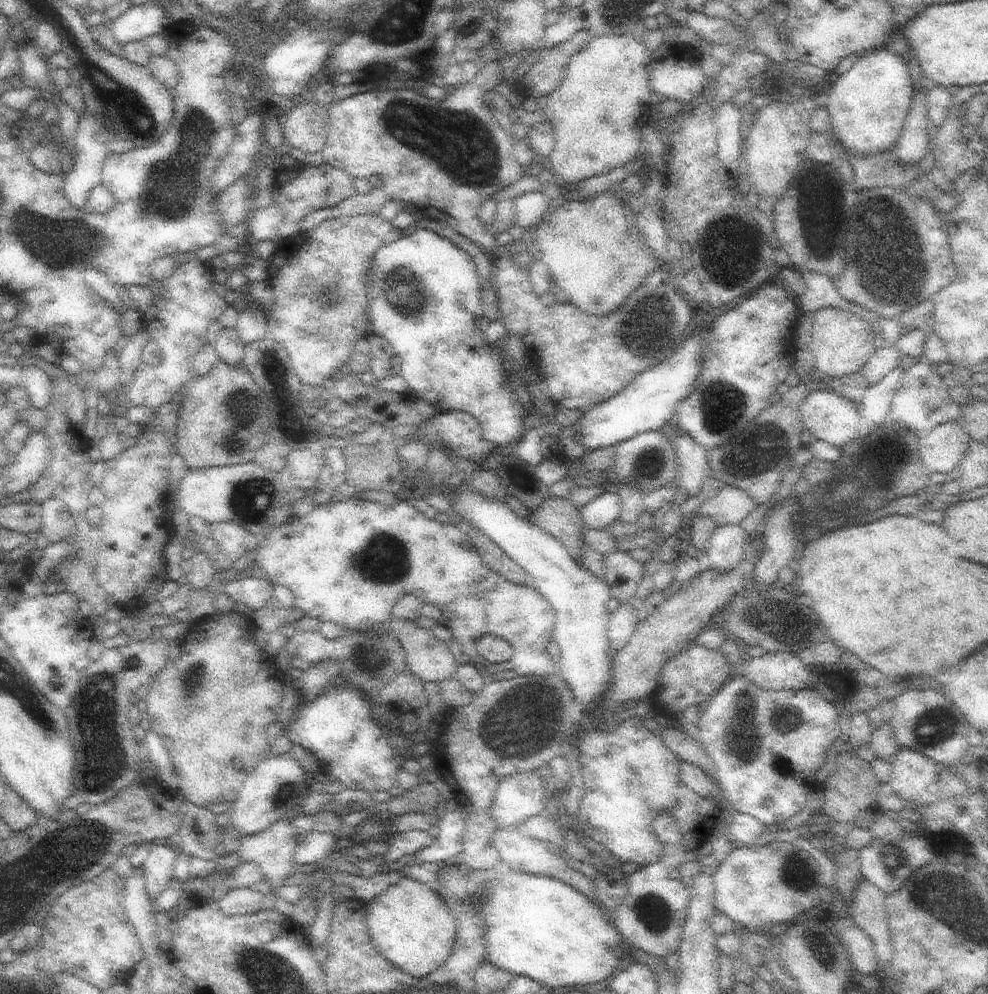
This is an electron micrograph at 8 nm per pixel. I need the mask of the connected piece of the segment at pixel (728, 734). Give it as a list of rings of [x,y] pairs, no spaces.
[[[745,656],[743,660],[745,660],[743,664],[735,666],[727,684],[705,704],[701,720],[697,724],[699,728],[697,740],[703,746],[703,752],[715,764],[715,778],[717,784],[723,788],[727,804],[735,812],[755,816],[765,826],[767,824],[781,826],[793,814],[799,814],[799,810],[805,808],[811,796],[821,792],[819,784],[815,782],[815,772],[817,768],[829,768],[833,744],[841,740],[839,710],[835,710],[831,702],[825,700],[825,696],[813,688],[781,692],[757,688],[743,674],[745,672],[743,666],[751,658]]]

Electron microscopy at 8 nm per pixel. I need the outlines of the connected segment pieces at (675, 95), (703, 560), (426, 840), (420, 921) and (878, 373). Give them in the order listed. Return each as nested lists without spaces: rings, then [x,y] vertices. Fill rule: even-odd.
[[[675,42],[661,60],[651,60],[649,90],[653,90],[653,98],[677,100],[677,102],[683,104],[685,110],[695,106],[701,100],[703,90],[709,86],[709,80],[701,72],[699,62],[701,62],[701,50],[699,48],[691,48],[691,46],[683,44],[683,42]]]
[[[739,524],[719,526],[713,532],[709,548],[701,550],[701,556],[697,556],[697,564],[699,564],[701,572],[733,570],[743,560],[749,542],[751,542],[751,538],[739,528]]]
[[[407,830],[403,834],[399,832],[391,832],[391,846],[387,848],[385,856],[383,856],[383,868],[389,864],[389,862],[395,862],[399,860],[401,856],[405,854],[417,854],[421,850],[425,850],[429,844],[433,844],[437,840],[435,834],[431,832],[419,832],[419,830]]]
[[[403,878],[399,884],[389,886],[365,906],[365,922],[369,926],[371,942],[379,954],[389,958],[397,968],[405,970],[411,978],[429,976],[453,954],[457,940],[457,916],[431,884]]]
[[[881,344],[877,348],[877,352],[869,358],[869,362],[861,368],[861,378],[867,384],[867,388],[877,386],[891,370],[899,368],[901,362],[901,352],[897,350],[897,346],[887,346]]]

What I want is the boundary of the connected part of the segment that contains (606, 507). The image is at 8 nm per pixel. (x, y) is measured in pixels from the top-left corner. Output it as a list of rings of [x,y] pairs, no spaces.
[[[605,488],[601,492],[601,496],[597,496],[593,502],[589,502],[587,506],[579,508],[581,518],[585,522],[585,528],[591,530],[607,530],[621,514],[621,498],[615,490]]]

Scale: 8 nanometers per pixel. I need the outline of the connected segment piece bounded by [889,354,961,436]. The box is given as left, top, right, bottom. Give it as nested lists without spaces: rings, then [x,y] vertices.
[[[919,356],[919,362],[915,362],[903,378],[901,388],[895,392],[893,402],[891,402],[891,412],[889,416],[901,424],[905,424],[907,428],[911,428],[913,432],[917,432],[917,436],[925,436],[929,434],[935,426],[945,424],[945,422],[959,422],[961,420],[961,406],[955,404],[951,400],[949,394],[949,386],[943,382],[943,378],[937,374],[937,364],[927,362],[925,356]]]

